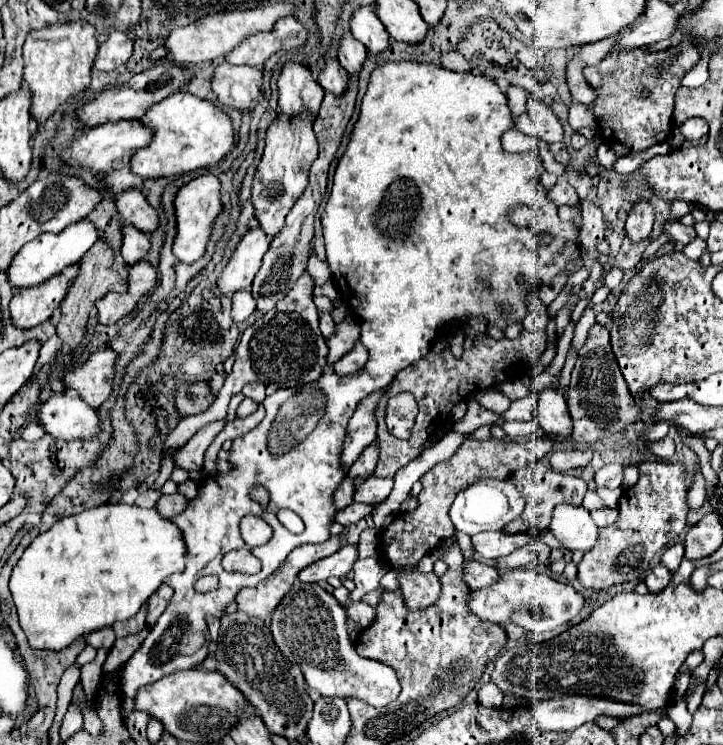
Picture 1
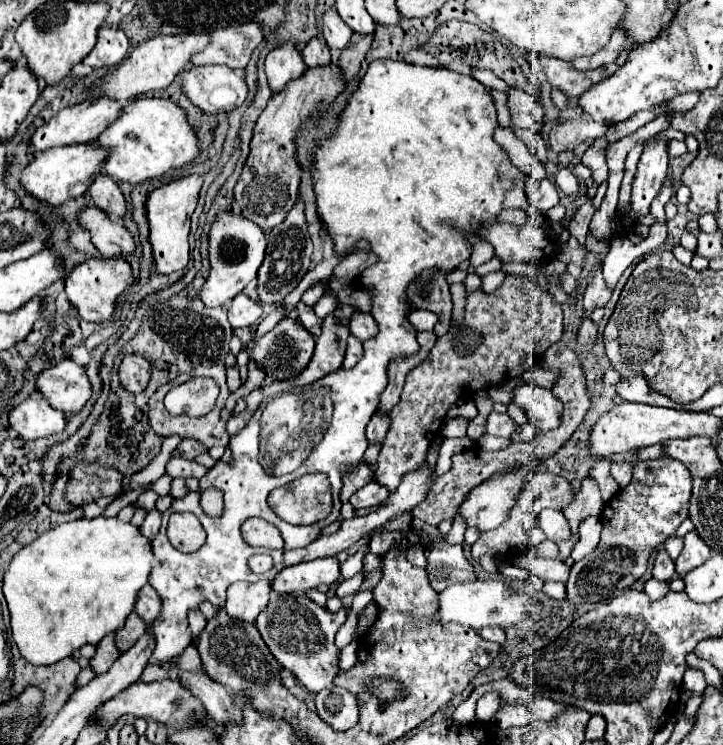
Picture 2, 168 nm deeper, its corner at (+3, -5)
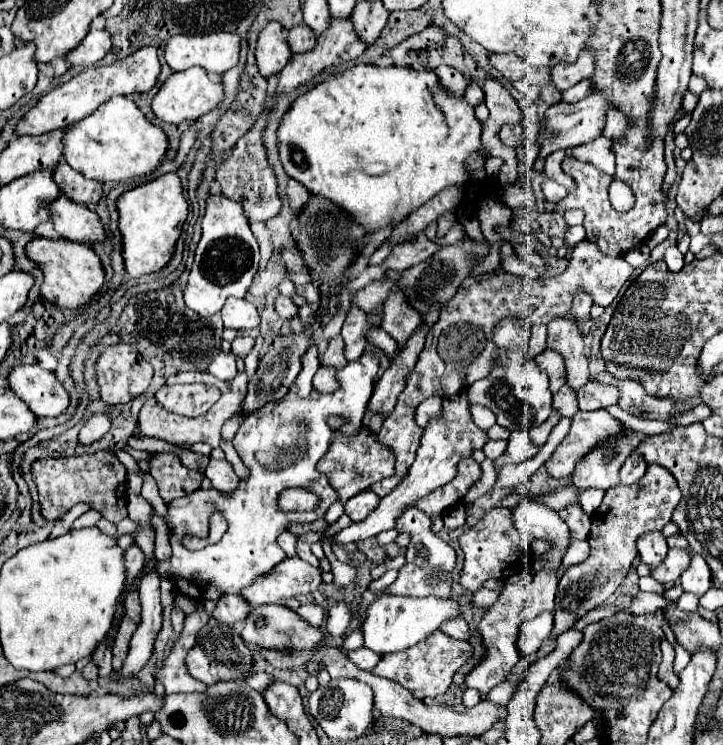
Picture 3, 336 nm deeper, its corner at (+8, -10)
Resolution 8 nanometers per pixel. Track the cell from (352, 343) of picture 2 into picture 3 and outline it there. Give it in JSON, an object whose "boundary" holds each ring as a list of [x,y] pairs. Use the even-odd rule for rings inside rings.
{"boundary":[[[351,304],[351,310],[347,312],[347,318],[345,318],[345,324],[343,324],[343,340],[345,340],[345,358],[351,362],[351,360],[357,360],[365,346],[367,346],[367,340],[365,340],[365,334],[373,328],[375,324],[369,320],[369,314],[363,312],[361,308],[357,308],[355,304]]]}

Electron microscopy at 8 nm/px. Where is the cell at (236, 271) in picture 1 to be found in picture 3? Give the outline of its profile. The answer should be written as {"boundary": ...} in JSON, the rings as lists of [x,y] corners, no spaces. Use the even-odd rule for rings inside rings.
{"boundary":[[[209,194],[201,230],[203,234],[195,250],[189,280],[183,288],[183,300],[193,312],[211,316],[221,310],[229,296],[245,298],[259,266],[259,244],[249,230],[249,220],[245,218],[239,202],[233,202],[223,194]]]}

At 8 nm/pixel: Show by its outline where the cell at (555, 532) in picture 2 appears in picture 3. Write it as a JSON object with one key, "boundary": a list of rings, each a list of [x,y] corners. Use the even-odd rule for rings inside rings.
{"boundary":[[[523,498],[517,506],[513,506],[511,518],[513,518],[513,526],[519,532],[531,534],[533,538],[547,538],[555,542],[557,557],[545,557],[541,561],[535,561],[532,565],[532,572],[536,573],[543,567],[557,571],[565,550],[569,548],[569,530],[565,522],[561,522],[559,514],[541,502]]]}

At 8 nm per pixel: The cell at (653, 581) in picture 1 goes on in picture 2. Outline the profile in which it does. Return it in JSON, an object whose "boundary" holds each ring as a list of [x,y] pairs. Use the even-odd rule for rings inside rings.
{"boundary":[[[660,549],[656,555],[652,577],[658,581],[664,581],[664,583],[668,583],[674,577],[674,561],[668,557],[668,553],[664,549]]]}

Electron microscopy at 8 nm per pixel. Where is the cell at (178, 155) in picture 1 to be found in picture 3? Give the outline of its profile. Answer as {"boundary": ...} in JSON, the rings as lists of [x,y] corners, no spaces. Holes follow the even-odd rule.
{"boundary":[[[113,96],[87,118],[67,126],[63,146],[65,162],[83,176],[93,178],[97,182],[121,182],[153,172],[165,156],[169,144],[167,134],[147,122],[147,118],[141,114],[133,100],[125,96]]]}

